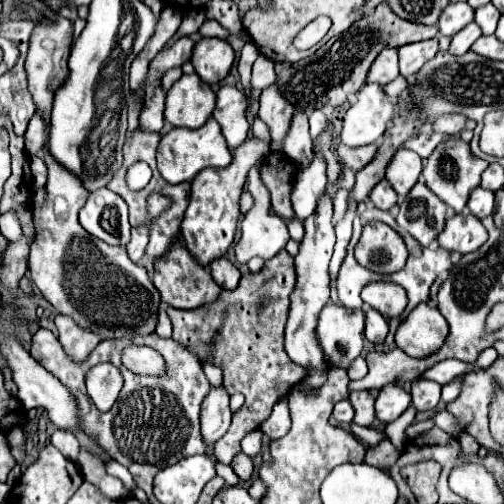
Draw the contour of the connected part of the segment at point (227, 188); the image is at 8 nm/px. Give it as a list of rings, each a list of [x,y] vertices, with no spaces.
[[[249,137],[233,149],[233,161],[223,169],[205,169],[191,183],[189,207],[185,211],[185,219],[181,223],[181,237],[187,243],[191,255],[201,263],[209,265],[213,259],[223,257],[229,245],[233,243],[237,221],[239,221],[239,197],[247,183],[247,173],[253,165],[257,165],[269,153],[269,143],[257,137]]]

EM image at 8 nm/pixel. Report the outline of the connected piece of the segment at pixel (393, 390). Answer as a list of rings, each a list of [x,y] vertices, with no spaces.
[[[397,383],[383,387],[375,399],[375,417],[381,423],[391,423],[405,413],[411,403],[411,395],[405,393]]]

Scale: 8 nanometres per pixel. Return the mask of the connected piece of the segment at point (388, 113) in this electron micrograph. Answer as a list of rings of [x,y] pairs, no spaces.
[[[365,83],[357,93],[357,103],[345,113],[341,141],[349,147],[375,143],[385,133],[395,109],[397,105],[389,101],[381,85]]]

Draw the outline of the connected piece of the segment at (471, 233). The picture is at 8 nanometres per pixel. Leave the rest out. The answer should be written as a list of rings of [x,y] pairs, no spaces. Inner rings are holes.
[[[463,211],[447,219],[445,229],[439,233],[437,241],[443,249],[465,255],[477,251],[487,241],[487,231],[473,213]]]

